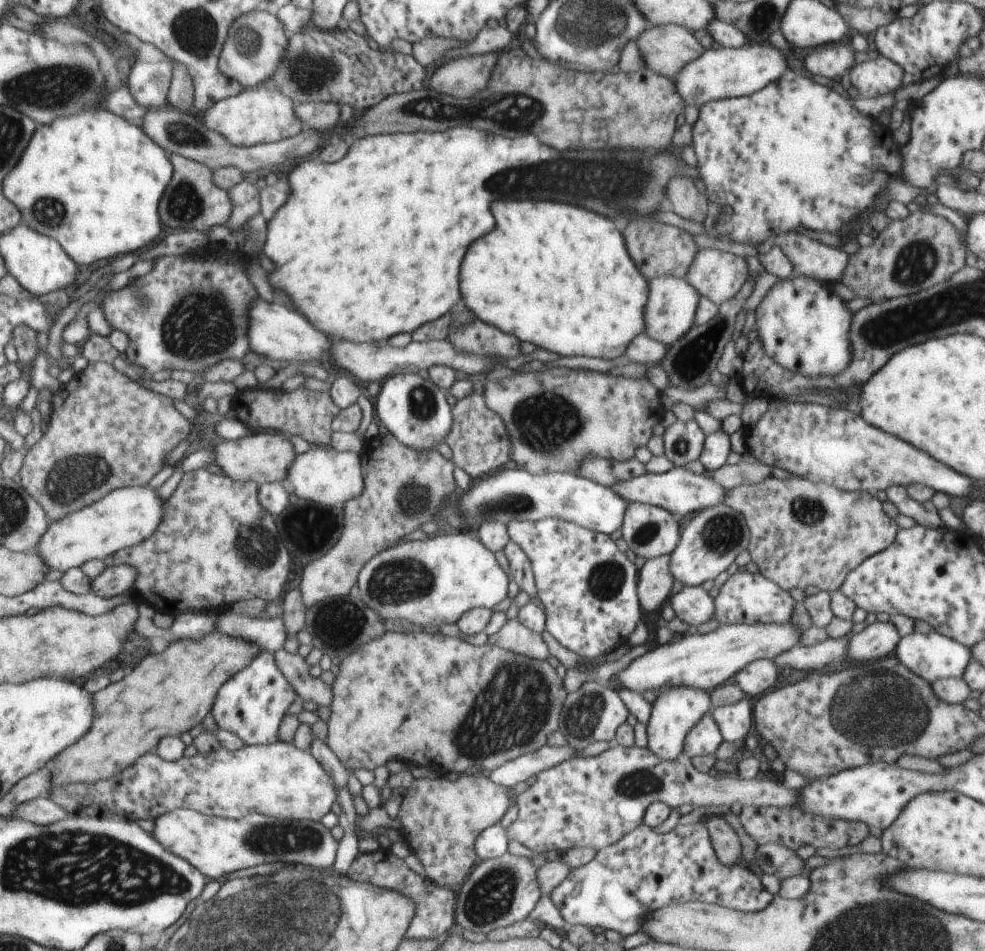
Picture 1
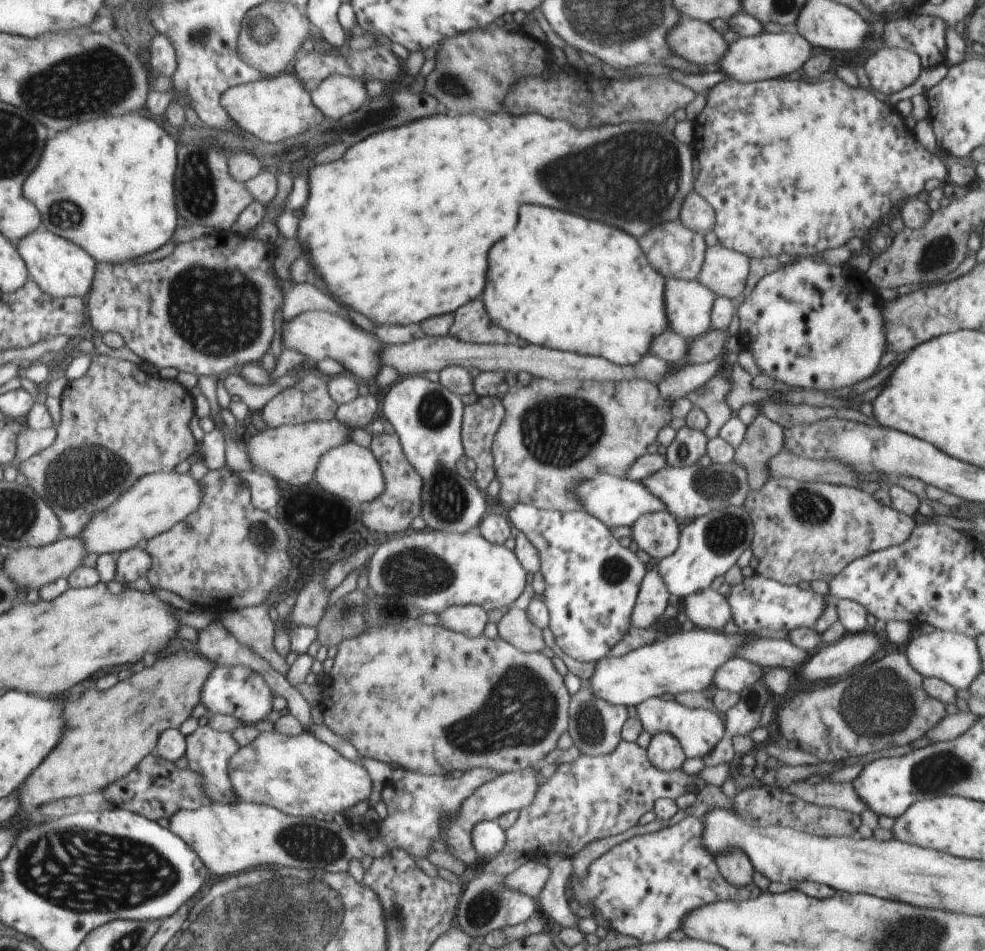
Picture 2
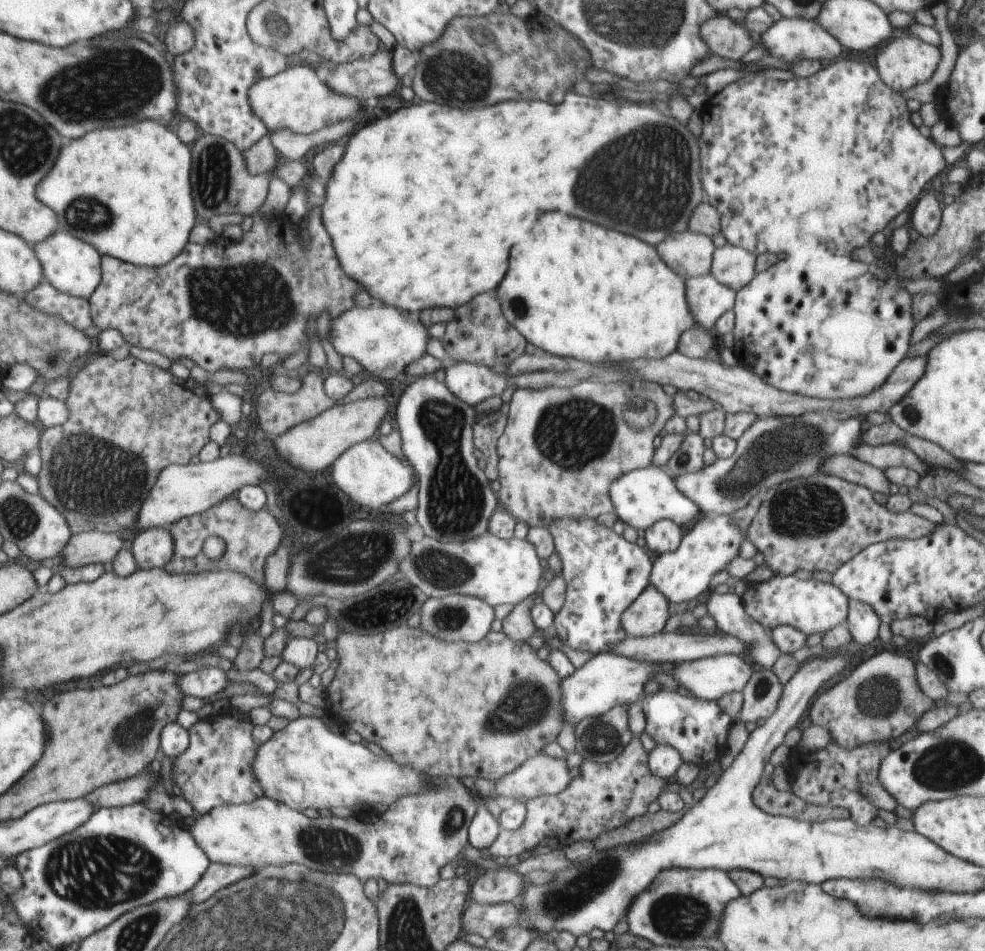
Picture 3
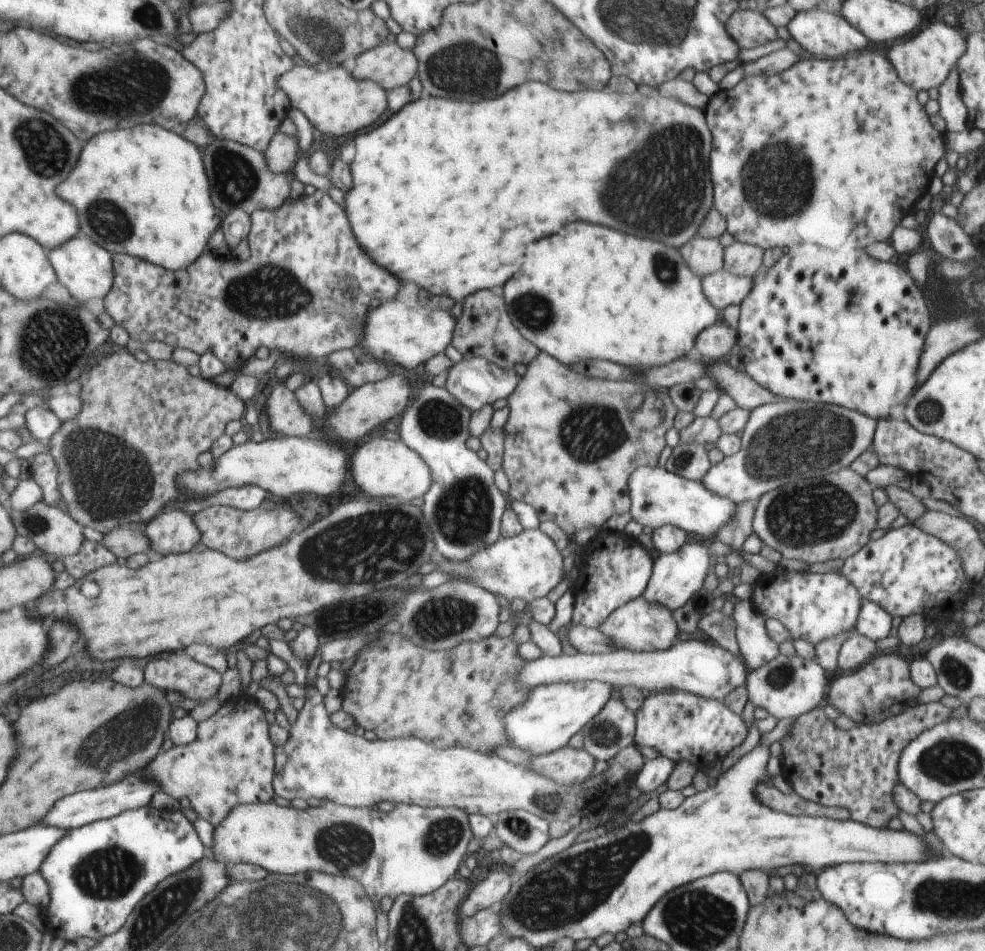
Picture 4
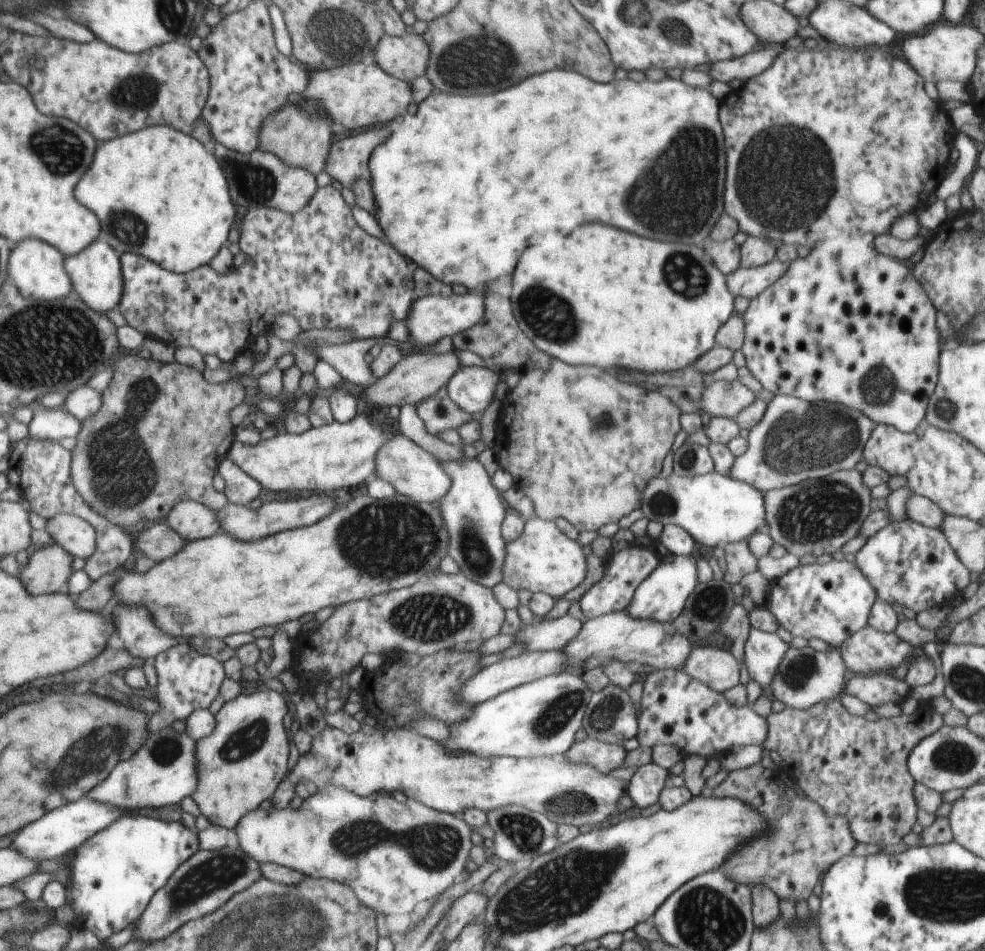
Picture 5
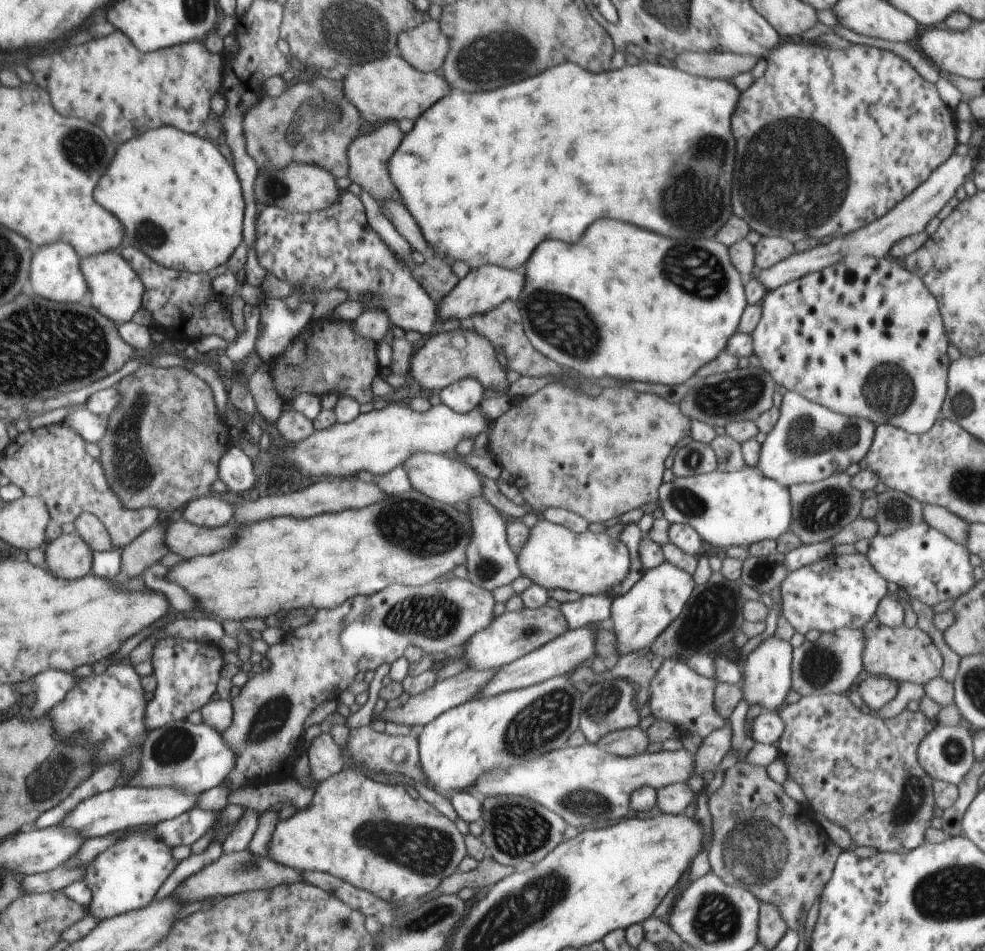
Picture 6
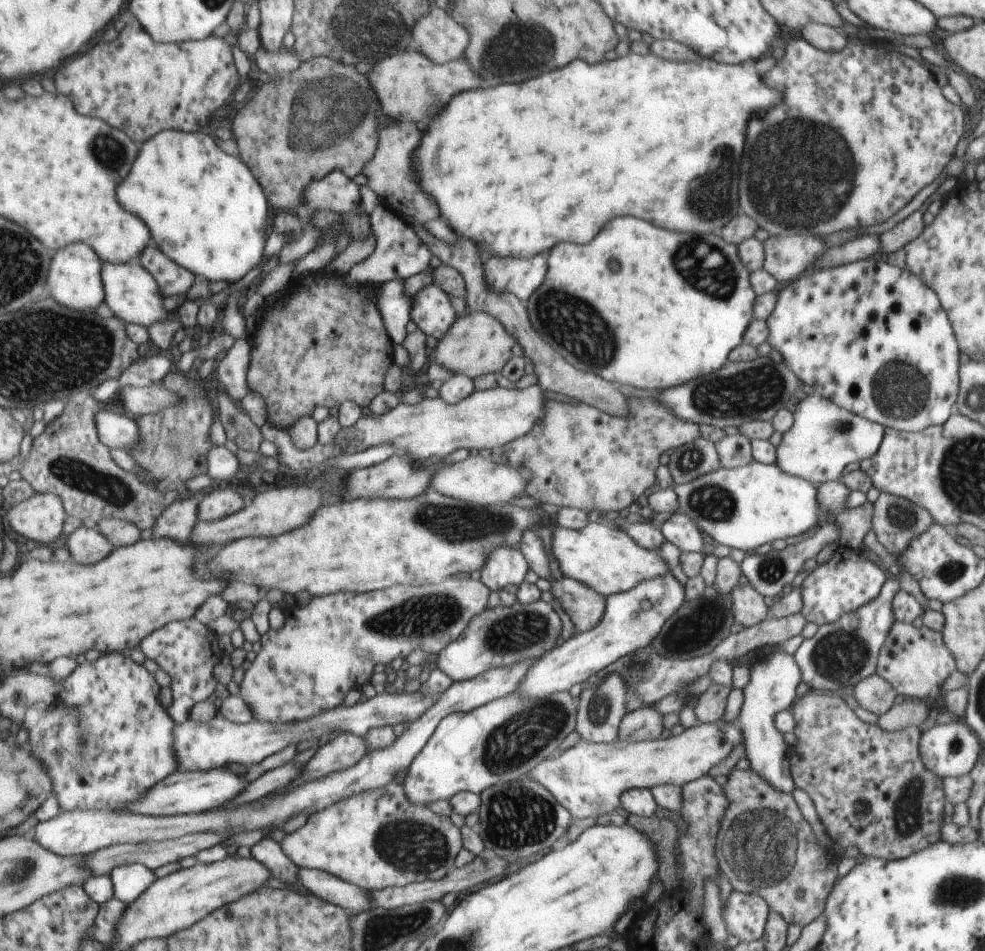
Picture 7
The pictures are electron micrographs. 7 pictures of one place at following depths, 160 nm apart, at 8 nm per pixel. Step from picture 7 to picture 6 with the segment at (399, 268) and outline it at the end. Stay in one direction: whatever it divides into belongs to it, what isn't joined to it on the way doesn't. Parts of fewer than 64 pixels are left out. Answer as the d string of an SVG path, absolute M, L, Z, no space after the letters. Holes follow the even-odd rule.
M360 191L359 197L364 205L369 225L383 238L389 249L392 249L399 259L408 264L411 252L414 250L382 214L381 204L375 201L366 191ZM266 298L258 307L260 310L259 334L255 341L255 350L262 362L272 364L274 360L283 355L296 339L310 324L312 304L300 300L298 312L292 313L286 308L283 298Z

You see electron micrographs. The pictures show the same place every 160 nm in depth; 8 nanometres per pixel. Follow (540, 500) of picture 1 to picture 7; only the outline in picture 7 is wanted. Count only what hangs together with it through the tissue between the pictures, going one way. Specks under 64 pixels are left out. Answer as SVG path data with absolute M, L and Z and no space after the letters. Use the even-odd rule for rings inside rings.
M752 460L748 466L735 469L720 467L717 471L699 476L686 484L673 485L677 494L677 510L691 518L708 538L709 544L724 544L739 548L747 554L758 546L774 540L798 536L816 526L822 518L817 504L817 486L800 477L782 472L778 465L765 465Z

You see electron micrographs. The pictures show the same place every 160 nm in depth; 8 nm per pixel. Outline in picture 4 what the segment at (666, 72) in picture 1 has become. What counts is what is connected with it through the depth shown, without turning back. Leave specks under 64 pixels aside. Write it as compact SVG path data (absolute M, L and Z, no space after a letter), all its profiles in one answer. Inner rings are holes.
M761 8L756 11L736 9L725 22L725 29L742 50L756 48L778 38L775 26L765 19Z

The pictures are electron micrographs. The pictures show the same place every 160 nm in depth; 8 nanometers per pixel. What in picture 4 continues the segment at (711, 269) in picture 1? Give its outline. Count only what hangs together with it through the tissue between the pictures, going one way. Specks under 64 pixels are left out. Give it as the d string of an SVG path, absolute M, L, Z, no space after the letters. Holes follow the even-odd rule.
M734 241L730 246L723 248L723 268L732 274L741 277L754 277L763 269L763 251L759 246Z

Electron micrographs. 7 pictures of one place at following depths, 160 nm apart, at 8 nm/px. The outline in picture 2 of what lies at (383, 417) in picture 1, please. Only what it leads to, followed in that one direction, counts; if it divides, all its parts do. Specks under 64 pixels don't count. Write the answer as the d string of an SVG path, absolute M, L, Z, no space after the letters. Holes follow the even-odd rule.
M410 375L394 383L382 402L382 412L386 420L392 424L394 432L398 435L402 450L415 471L423 478L421 492L421 514L426 528L433 531L449 533L463 533L471 531L486 514L485 492L482 492L474 478L464 479L456 472L456 462L465 459L466 454L462 442L463 408L465 405L460 397L450 392L438 381L430 381L424 375Z

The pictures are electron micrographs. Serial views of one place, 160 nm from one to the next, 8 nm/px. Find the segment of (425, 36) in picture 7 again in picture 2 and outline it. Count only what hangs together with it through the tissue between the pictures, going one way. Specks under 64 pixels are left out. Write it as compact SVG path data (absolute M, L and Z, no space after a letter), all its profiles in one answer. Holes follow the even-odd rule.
M340 75L324 79L309 95L325 118L334 120L358 110L370 98L365 83Z

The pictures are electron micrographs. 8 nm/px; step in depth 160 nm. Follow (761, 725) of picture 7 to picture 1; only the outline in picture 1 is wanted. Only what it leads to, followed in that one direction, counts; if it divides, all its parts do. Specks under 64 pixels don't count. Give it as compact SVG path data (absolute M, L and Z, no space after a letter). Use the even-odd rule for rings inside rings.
M684 587L669 596L668 605L676 617L691 627L699 627L714 618L714 597L702 587Z

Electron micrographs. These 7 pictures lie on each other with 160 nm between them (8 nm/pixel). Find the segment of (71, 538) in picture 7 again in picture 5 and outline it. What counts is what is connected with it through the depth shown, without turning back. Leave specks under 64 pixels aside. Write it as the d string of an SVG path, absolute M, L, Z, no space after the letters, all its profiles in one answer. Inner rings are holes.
M56 543L53 545L45 545L40 550L35 551L29 556L28 563L20 566L19 579L24 582L26 590L30 594L52 594L52 592L65 592L67 590L67 580L71 577L72 568L71 555L63 547Z

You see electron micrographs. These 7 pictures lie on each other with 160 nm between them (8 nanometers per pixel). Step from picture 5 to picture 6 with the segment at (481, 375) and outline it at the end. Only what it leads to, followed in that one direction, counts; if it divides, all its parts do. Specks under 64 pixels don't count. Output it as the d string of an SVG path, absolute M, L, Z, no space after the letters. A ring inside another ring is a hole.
M474 377L463 378L445 386L439 397L442 404L454 412L466 414L472 412L484 399L485 386Z

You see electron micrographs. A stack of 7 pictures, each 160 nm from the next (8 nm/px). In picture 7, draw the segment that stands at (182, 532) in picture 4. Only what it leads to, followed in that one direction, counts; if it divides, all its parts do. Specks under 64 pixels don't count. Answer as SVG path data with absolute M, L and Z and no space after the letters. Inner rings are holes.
M213 487L203 492L197 504L197 518L200 521L217 521L244 508L238 492L230 488Z

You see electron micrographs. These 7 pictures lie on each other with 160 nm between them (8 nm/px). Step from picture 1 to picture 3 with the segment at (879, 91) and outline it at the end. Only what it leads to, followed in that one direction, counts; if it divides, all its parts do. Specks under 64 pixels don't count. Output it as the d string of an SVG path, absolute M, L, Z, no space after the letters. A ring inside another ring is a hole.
M898 36L876 56L876 70L886 86L896 92L922 84L940 62L940 48L910 36Z

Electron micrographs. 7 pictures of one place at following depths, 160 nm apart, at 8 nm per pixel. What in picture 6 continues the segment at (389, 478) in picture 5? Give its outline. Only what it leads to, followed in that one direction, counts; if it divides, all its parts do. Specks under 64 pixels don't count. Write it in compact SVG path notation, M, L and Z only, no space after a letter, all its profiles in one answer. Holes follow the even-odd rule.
M418 451L411 454L402 464L408 475L413 489L421 492L425 497L446 504L466 502L470 497L483 494L483 478L476 470L468 465L447 457L444 454Z

